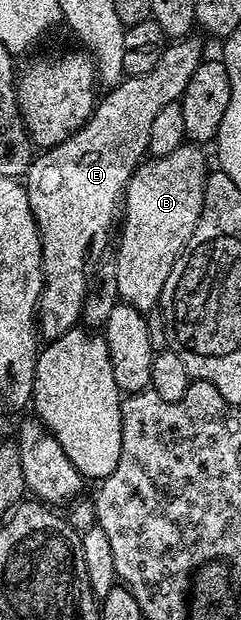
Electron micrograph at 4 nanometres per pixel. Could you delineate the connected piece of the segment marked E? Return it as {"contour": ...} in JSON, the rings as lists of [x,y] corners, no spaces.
{"contour":[[[189,35],[173,40],[171,43],[165,44],[162,59],[158,59],[158,64],[154,67],[154,71],[146,71],[146,75],[138,75],[137,77],[125,76],[119,85],[113,85],[107,90],[108,93],[99,98],[95,109],[92,110],[92,116],[88,118],[88,122],[80,128],[76,133],[70,134],[62,143],[58,143],[54,147],[43,150],[39,155],[33,156],[32,165],[28,168],[26,174],[26,188],[28,190],[28,198],[30,199],[30,211],[34,215],[34,223],[40,232],[40,242],[42,243],[42,267],[44,268],[44,286],[42,287],[42,295],[40,296],[40,308],[36,311],[36,327],[39,336],[45,342],[58,339],[62,335],[66,335],[66,331],[77,328],[78,322],[81,320],[85,301],[90,297],[90,287],[88,291],[88,252],[92,249],[92,244],[99,237],[104,237],[108,233],[108,228],[112,224],[117,224],[118,210],[122,205],[124,189],[128,186],[128,180],[132,177],[132,172],[139,167],[140,162],[145,160],[148,153],[148,144],[150,143],[150,127],[154,123],[154,118],[158,116],[158,111],[162,111],[162,107],[166,107],[171,101],[179,101],[186,91],[186,83],[190,83],[190,75],[194,75],[194,71],[198,71],[201,61],[205,60],[204,45],[196,38],[196,35]]]}

